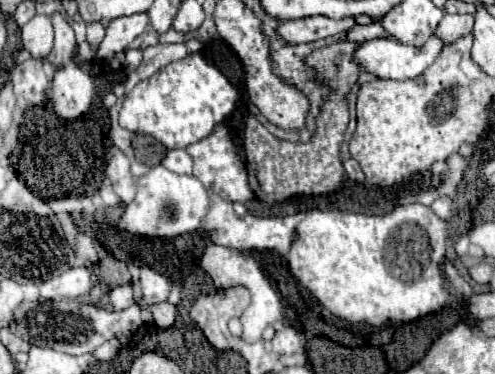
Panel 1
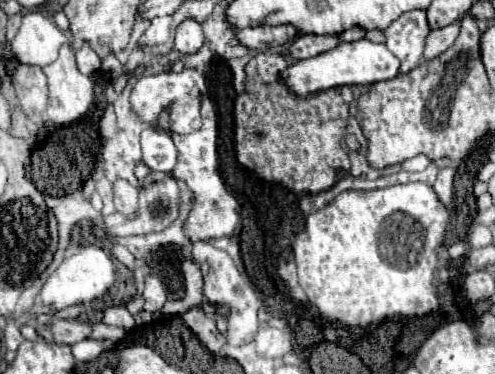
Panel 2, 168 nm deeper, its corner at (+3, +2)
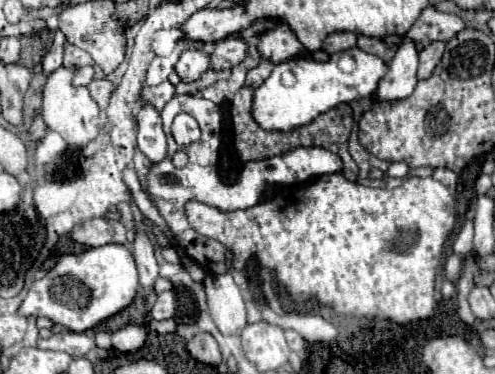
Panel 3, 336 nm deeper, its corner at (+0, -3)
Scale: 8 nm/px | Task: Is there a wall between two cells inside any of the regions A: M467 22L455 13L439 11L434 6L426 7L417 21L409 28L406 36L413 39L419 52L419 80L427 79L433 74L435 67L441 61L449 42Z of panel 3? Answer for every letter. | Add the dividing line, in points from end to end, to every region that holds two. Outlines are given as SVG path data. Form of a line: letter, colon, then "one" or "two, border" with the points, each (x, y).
A: two, border (446, 41), (432, 41), (420, 50)

